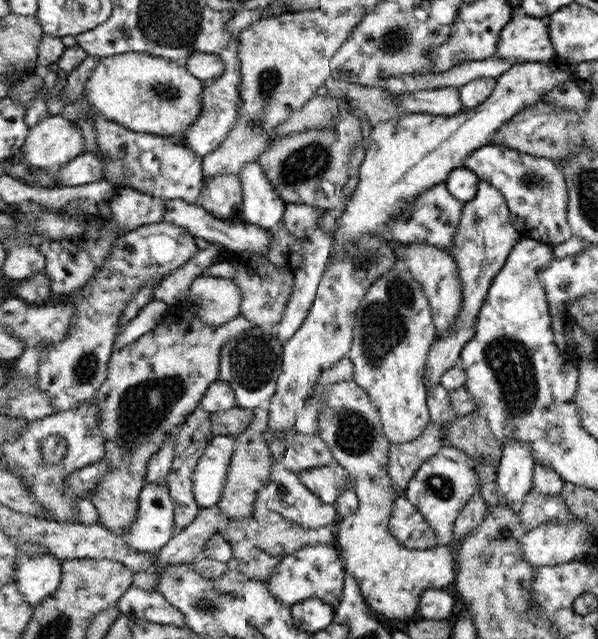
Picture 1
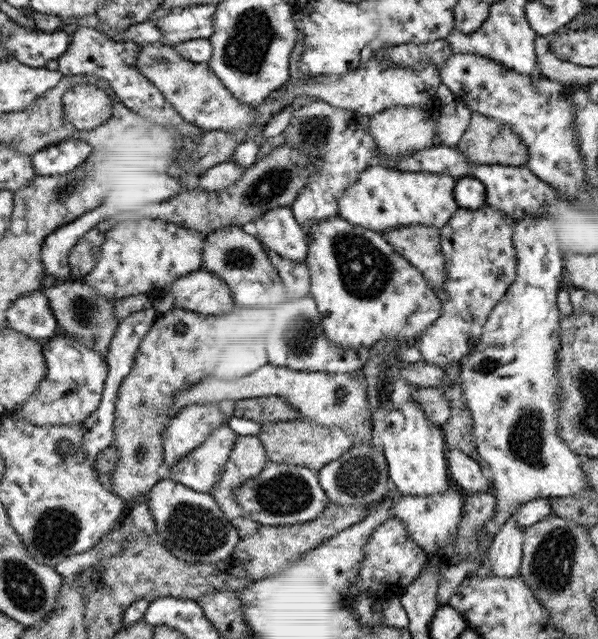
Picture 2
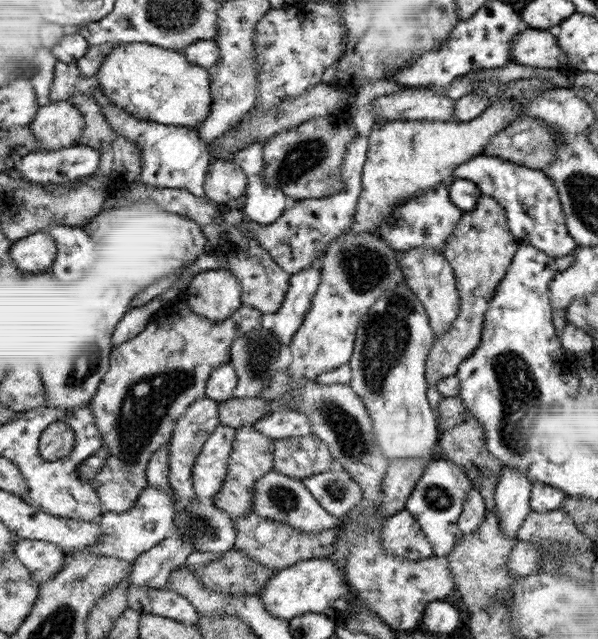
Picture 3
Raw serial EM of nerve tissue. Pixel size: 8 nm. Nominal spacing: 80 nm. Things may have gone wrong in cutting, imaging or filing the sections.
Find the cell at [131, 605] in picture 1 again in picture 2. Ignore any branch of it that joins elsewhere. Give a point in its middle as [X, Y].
[185, 615]

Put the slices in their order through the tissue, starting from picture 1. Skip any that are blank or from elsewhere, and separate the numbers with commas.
1, 3, 2

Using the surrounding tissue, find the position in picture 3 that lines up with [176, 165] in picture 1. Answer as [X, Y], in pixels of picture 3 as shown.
[177, 156]

